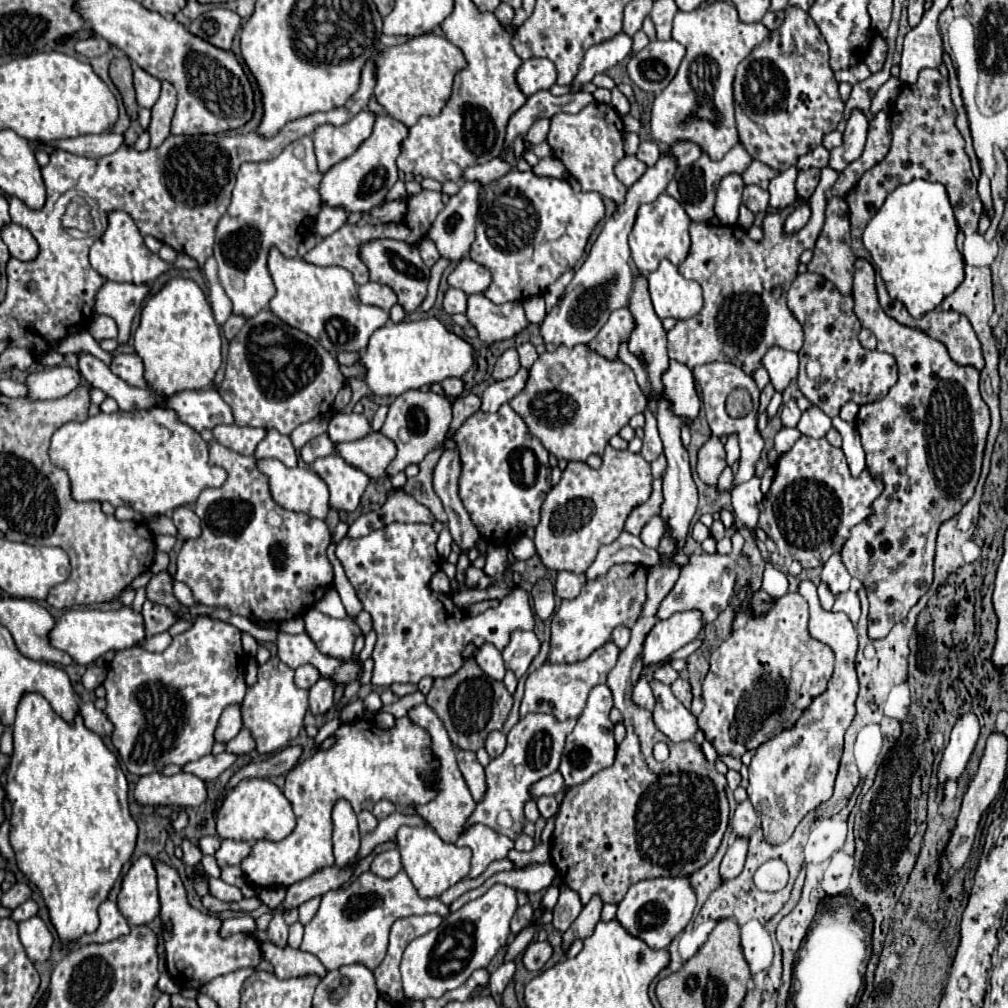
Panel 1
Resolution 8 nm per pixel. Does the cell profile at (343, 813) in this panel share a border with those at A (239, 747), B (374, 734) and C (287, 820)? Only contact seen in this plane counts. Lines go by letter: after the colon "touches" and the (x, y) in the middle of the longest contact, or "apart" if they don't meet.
A: apart
B: touches (332, 823)
C: apart

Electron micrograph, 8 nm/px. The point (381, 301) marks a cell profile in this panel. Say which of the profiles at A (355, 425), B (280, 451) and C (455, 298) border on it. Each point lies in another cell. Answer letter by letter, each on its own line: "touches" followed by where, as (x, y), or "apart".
A: apart
B: apart
C: apart

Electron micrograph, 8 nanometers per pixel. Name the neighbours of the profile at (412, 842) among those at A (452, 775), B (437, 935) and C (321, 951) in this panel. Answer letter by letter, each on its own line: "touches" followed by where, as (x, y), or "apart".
A: touches (440, 836)
B: apart
C: touches (414, 886)

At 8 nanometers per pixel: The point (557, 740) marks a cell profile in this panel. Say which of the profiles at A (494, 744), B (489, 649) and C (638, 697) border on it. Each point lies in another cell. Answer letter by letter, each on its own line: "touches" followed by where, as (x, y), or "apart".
A: touches (503, 750)
B: apart
C: apart

